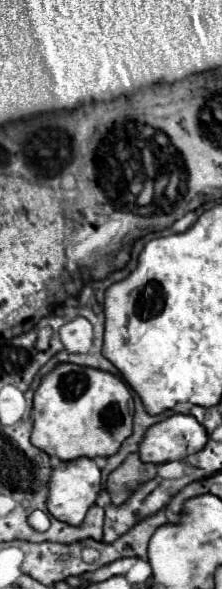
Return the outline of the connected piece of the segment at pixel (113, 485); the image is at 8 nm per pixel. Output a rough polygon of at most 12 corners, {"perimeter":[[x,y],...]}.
{"perimeter":[[131,453],[107,479],[113,505],[153,477],[157,467]]}

